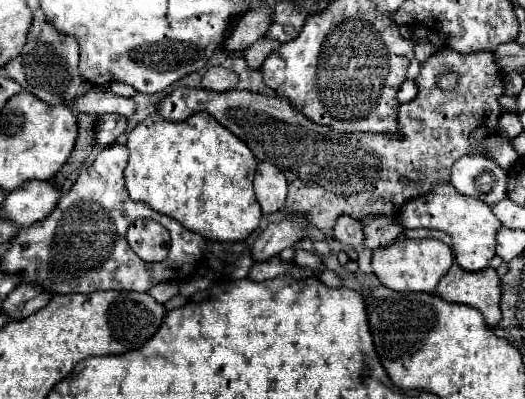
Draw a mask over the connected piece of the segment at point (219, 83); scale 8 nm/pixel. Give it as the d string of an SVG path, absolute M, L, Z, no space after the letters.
M213 66L213 68L209 68L209 70L203 74L201 86L207 88L207 90L225 92L225 90L235 88L237 80L239 80L239 76L237 76L233 70L223 68L223 66Z

